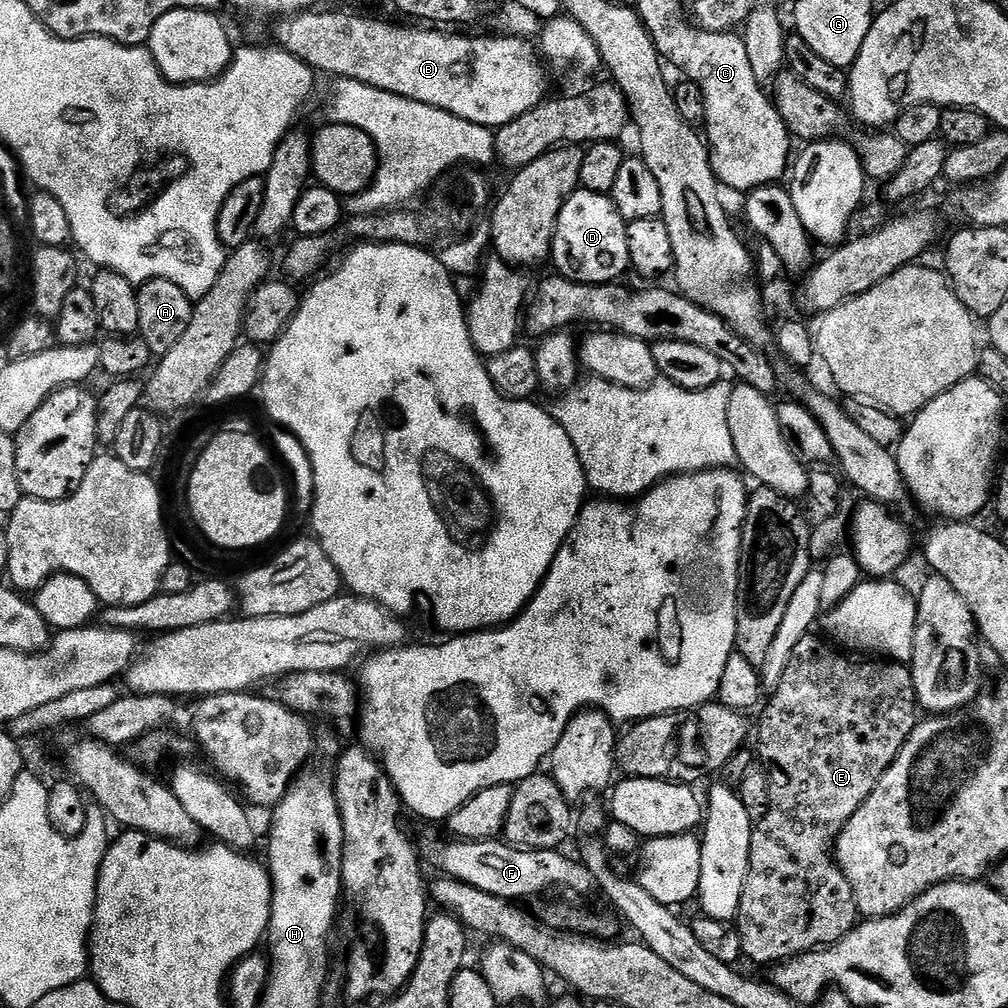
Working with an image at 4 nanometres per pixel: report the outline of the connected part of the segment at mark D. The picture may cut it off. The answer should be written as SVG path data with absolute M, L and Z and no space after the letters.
M585 188L572 193L571 198L562 206L556 219L556 235L552 237L551 259L556 260L555 271L573 280L575 284L614 284L620 275L630 268L630 250L628 249L628 224L616 210L611 195L603 192L591 192Z

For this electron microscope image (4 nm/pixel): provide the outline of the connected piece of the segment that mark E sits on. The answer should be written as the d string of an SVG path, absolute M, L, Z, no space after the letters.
M805 638L794 646L794 654L790 654L790 662L782 674L782 678L775 684L772 701L763 709L764 717L760 720L760 729L755 729L754 744L756 740L755 755L764 763L768 771L768 780L772 785L768 788L768 813L755 821L752 829L752 841L750 842L750 862L746 882L740 898L740 911L738 913L738 939L740 951L745 957L749 956L756 964L768 964L775 966L801 956L804 952L814 952L821 948L837 944L847 932L852 931L858 923L858 909L856 899L852 893L850 882L845 878L840 865L836 863L833 852L836 837L844 829L844 824L853 814L856 808L866 802L866 798L874 790L874 786L880 780L880 776L892 765L892 759L902 750L909 734L916 729L918 723L918 705L916 703L916 691L912 681L912 673L900 662L877 662L872 658L853 658L843 651L837 650L831 643L823 644L820 640Z

